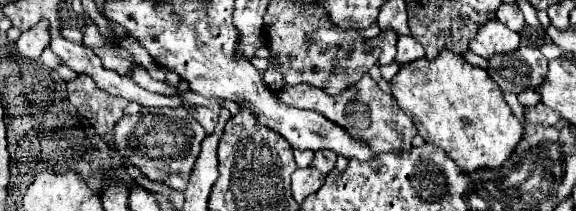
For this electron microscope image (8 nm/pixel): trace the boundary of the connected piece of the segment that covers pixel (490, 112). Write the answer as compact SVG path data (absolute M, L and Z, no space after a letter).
M442 49L434 61L420 59L402 65L390 81L398 107L416 123L426 143L434 143L466 173L482 167L498 169L522 139L522 125L506 105L490 75Z

